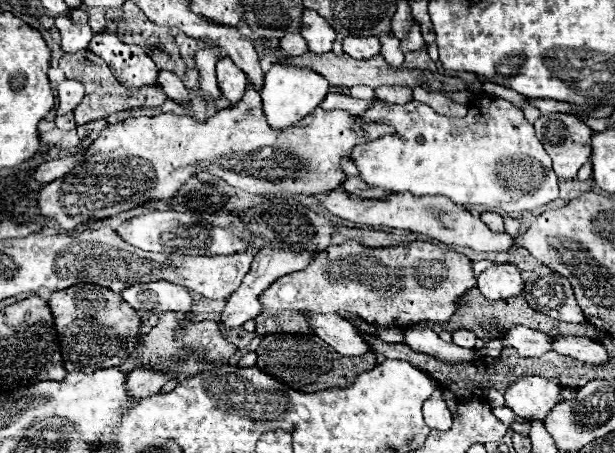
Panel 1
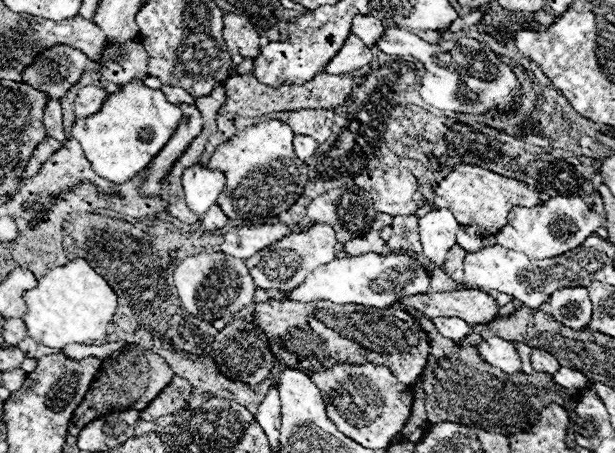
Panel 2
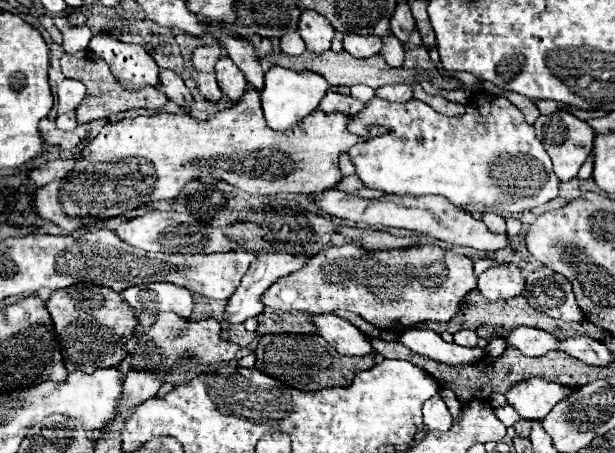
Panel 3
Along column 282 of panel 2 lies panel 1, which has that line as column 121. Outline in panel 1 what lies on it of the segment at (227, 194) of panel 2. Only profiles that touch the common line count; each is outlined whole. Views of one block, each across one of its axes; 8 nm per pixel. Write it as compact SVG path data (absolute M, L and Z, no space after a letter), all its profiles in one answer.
M248 86L244 100L238 106L218 112L206 122L196 122L190 116L160 114L154 118L140 116L112 124L110 128L102 130L100 138L92 146L88 146L86 162L82 162L70 174L46 184L40 190L38 206L46 218L56 220L66 232L72 232L78 224L110 218L118 212L136 208L148 200L168 200L176 196L176 190L198 170L210 172L212 176L226 180L230 186L242 188L250 194L272 194L272 192L294 192L306 196L326 194L330 190L338 190L344 184L346 176L342 172L342 160L352 160L350 152L354 146L394 132L392 126L378 122L360 124L362 132L356 132L354 130L356 124L360 124L358 116L352 116L348 112L326 112L322 108L316 108L310 116L306 116L304 120L286 130L270 128L260 94L252 86Z

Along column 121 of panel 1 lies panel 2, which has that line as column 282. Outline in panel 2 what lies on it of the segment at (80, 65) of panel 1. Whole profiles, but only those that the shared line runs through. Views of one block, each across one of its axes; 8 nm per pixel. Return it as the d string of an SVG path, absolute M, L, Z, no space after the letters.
M320 72L316 74L312 80L308 80L308 84L292 84L292 86L266 86L262 82L258 82L254 76L238 76L238 78L230 78L226 84L226 102L220 108L220 112L234 112L238 116L244 118L258 118L270 112L288 112L288 110L316 110L316 108L338 108L346 104L346 98L352 94L352 86L354 78L348 76L338 76L338 74L326 74Z

